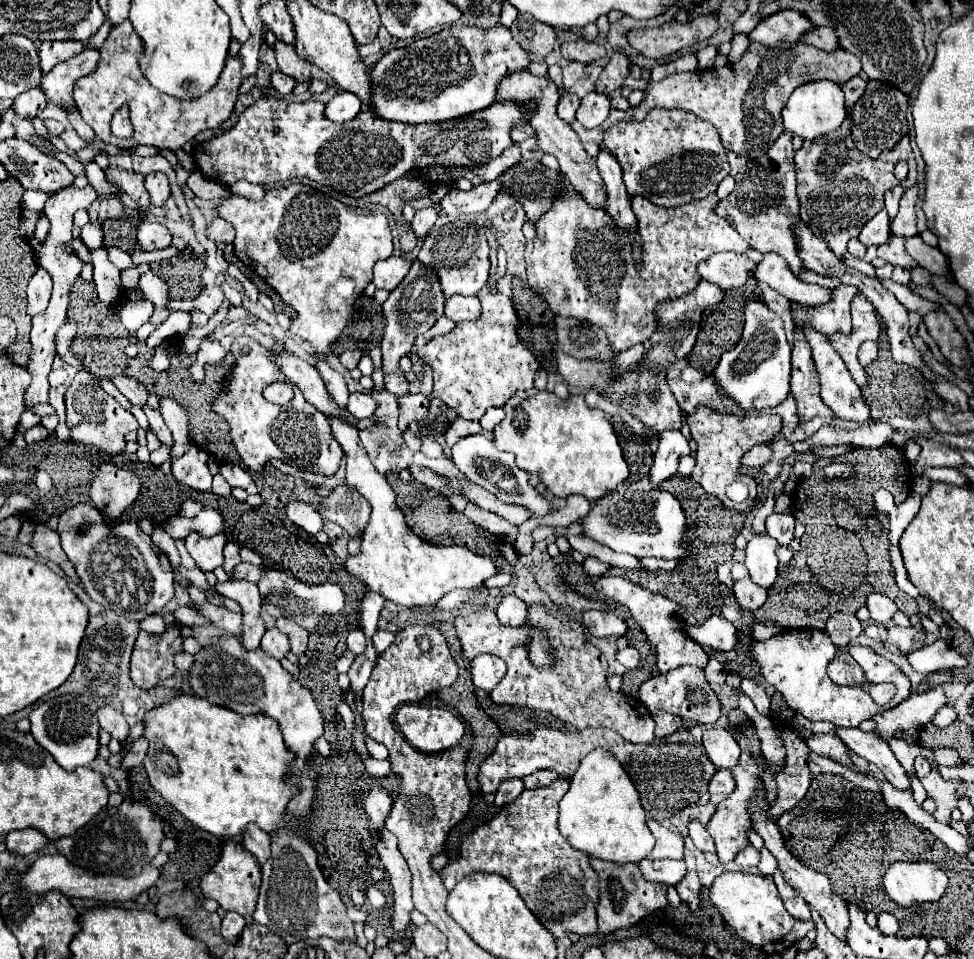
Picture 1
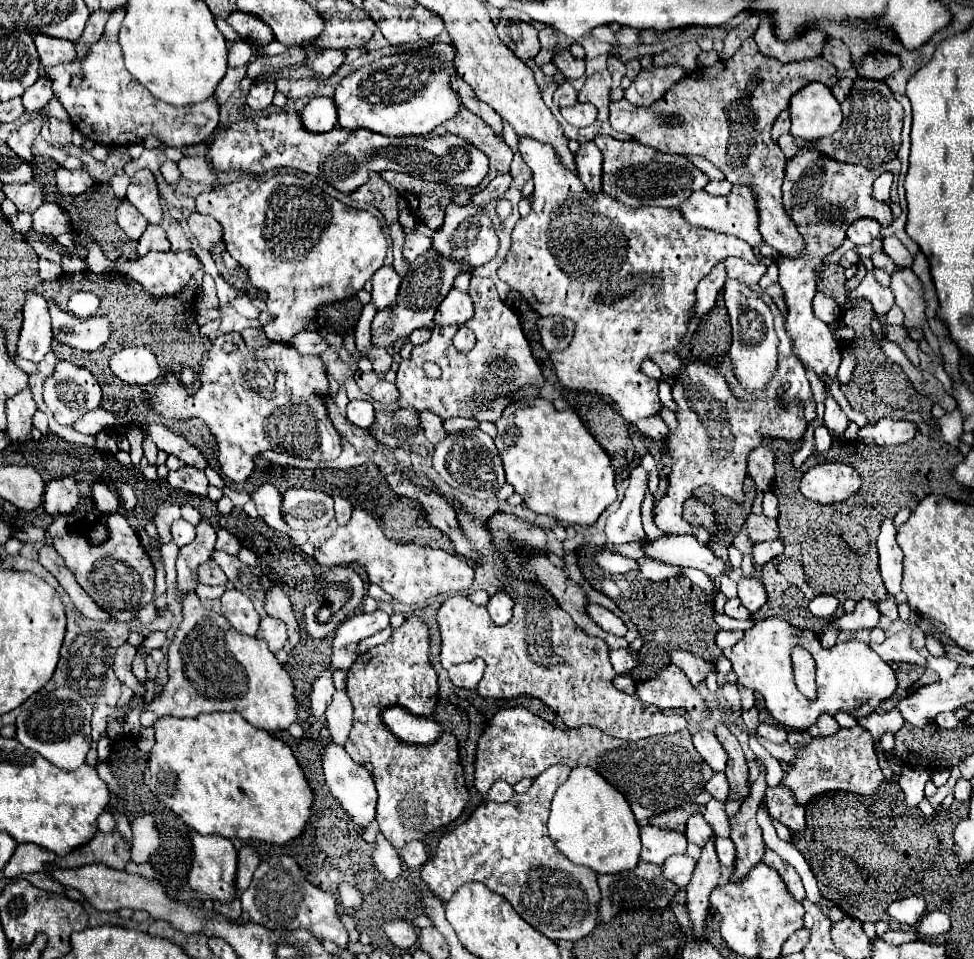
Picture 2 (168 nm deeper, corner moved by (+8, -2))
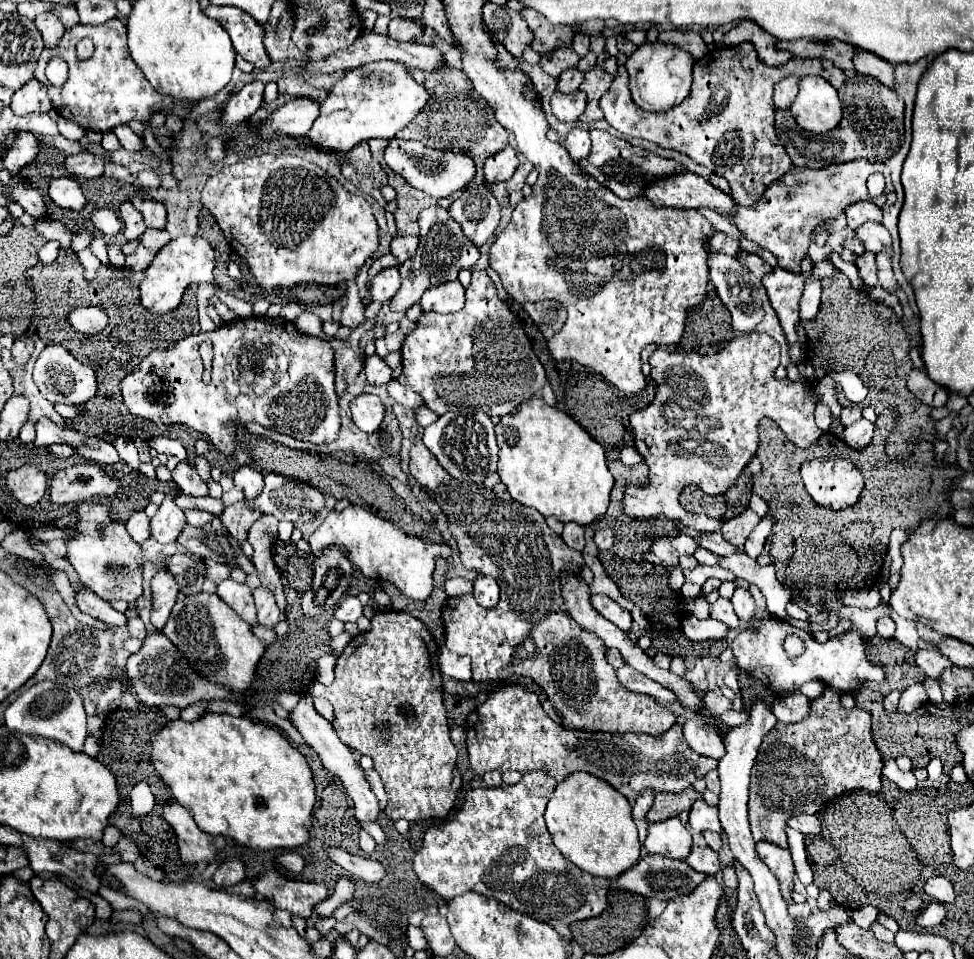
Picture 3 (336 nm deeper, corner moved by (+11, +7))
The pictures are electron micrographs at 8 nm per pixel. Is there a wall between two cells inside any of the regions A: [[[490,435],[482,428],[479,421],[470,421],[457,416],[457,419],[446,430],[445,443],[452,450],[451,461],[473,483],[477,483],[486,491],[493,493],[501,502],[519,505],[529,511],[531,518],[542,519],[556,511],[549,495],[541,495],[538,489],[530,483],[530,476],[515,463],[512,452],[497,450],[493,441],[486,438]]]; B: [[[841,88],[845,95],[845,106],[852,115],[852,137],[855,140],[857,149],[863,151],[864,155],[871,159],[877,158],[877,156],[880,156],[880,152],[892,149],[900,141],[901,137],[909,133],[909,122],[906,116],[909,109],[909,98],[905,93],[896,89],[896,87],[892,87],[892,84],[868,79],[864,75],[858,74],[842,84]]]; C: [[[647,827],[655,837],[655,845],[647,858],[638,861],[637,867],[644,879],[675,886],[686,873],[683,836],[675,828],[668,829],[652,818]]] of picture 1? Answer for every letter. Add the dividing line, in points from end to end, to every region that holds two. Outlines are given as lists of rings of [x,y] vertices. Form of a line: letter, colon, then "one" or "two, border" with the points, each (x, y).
A: two, border (485, 437), (479, 433), (464, 436), (450, 447)
B: two, border (868, 79), (865, 89), (850, 110)
C: two, border (646, 858), (664, 858), (682, 860)

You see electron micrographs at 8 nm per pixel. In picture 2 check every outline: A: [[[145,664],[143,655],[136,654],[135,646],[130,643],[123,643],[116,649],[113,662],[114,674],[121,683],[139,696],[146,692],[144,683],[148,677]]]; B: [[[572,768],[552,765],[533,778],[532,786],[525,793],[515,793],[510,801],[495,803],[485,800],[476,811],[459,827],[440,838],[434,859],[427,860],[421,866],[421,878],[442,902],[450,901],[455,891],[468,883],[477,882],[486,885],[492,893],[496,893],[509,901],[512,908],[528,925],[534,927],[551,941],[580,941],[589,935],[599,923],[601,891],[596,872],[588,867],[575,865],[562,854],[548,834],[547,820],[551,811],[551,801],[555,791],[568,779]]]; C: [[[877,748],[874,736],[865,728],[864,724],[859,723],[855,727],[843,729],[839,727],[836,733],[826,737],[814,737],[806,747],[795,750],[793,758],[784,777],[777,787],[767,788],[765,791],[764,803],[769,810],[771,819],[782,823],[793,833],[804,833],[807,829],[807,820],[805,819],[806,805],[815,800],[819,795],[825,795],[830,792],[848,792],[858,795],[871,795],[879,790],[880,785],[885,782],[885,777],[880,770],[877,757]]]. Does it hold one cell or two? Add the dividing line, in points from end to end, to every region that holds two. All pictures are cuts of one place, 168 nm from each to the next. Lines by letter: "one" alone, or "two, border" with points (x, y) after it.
A: two, border (136, 654), (131, 661), (131, 672), (143, 684)
B: one
C: two, border (779, 785), (781, 784), (785, 787), (791, 793), (792, 798), (804, 808)

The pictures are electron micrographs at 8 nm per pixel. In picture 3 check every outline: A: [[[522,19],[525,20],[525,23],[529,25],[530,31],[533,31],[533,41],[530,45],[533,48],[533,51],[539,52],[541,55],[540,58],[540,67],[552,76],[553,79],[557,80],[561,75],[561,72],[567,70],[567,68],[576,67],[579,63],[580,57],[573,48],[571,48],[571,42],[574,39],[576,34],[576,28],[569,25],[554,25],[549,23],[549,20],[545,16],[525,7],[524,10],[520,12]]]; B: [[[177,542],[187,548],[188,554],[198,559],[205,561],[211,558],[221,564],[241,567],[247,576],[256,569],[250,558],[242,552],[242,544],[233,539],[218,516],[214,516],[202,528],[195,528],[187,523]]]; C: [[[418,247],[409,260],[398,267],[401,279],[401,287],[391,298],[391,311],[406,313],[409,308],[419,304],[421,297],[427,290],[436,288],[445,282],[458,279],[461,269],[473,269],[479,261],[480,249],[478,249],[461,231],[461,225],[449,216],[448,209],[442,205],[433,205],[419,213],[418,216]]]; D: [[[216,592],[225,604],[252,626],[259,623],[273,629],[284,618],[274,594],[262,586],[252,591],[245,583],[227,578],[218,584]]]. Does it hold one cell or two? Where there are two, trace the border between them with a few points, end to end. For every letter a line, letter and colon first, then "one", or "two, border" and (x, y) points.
A: two, border (570, 47), (558, 46), (542, 55)
B: one
C: one
D: two, border (252, 591), (251, 594), (258, 622)

